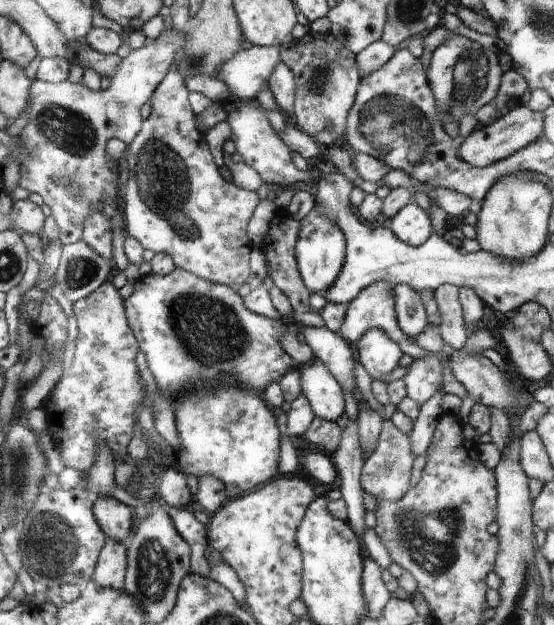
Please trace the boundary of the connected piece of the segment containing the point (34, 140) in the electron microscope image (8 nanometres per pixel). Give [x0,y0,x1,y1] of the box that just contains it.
[18,28,187,245]

